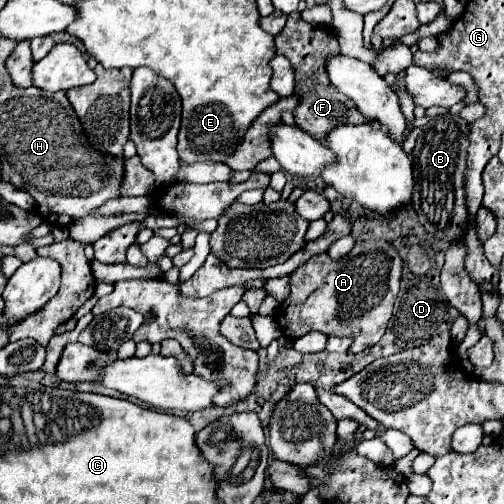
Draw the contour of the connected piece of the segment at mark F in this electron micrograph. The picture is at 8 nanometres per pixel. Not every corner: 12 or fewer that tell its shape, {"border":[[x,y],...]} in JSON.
{"border":[[288,14],[276,54],[296,74],[298,128],[316,140],[368,122],[326,74],[330,28]]}

